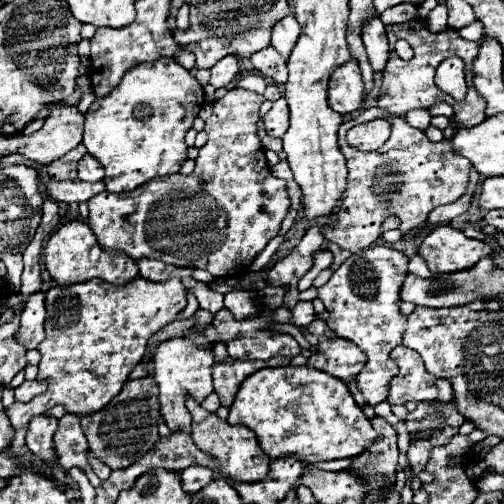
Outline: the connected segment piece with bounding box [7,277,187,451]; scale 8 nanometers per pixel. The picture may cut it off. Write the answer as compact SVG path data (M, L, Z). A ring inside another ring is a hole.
M137 277L123 287L91 279L87 283L49 289L45 299L45 339L37 347L41 353L37 381L47 381L47 391L29 403L15 401L13 407L7 409L15 429L13 445L7 451L25 447L29 421L55 405L63 405L65 411L73 415L101 411L123 389L129 373L143 359L153 333L173 323L185 305L187 297L183 295L183 283L179 279L151 283Z

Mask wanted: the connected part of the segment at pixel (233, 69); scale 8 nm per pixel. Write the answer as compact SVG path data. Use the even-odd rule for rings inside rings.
M223 57L221 63L217 63L213 69L211 69L211 85L215 89L221 89L221 87L227 87L239 73L239 61L235 57Z

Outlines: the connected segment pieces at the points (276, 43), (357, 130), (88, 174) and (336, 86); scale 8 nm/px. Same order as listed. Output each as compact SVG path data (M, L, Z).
M293 15L283 17L275 27L273 27L273 37L271 45L287 59L293 51L293 45L297 43L297 37L301 33L301 27Z
M375 119L369 121L365 125L357 125L347 133L347 141L349 145L353 145L355 149L365 149L365 151L373 151L379 149L387 139L389 139L389 131L391 125L385 119Z
M85 155L79 161L79 179L83 179L83 181L103 181L105 179L105 169L95 157Z
M351 59L341 69L337 69L329 79L329 105L337 113L347 115L361 109L363 101L365 101L365 83L357 61Z

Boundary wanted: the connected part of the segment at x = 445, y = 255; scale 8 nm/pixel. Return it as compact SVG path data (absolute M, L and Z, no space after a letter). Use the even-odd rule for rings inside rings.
M443 225L423 239L419 255L427 261L431 273L455 273L471 269L479 259L491 255L491 247L485 241L467 239L451 225Z

